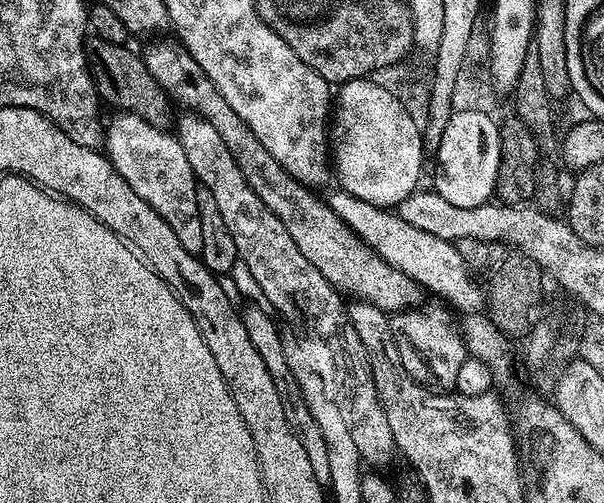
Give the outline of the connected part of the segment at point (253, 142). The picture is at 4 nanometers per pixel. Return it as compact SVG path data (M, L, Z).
M157 43L143 49L147 71L151 71L162 89L169 93L173 91L188 110L200 114L211 123L211 127L215 127L215 131L219 131L239 171L243 171L247 183L251 183L251 191L255 191L255 195L259 195L259 199L263 199L266 207L273 212L275 219L283 223L283 228L287 230L287 235L291 235L295 247L299 247L303 259L307 259L307 263L311 263L311 267L315 267L315 271L319 271L319 275L323 275L323 279L327 279L334 289L344 294L354 293L354 298L384 309L390 315L406 308L410 304L409 292L415 289L413 280L403 275L403 271L392 269L379 259L373 249L366 248L333 209L313 194L316 192L292 177L275 159L275 155L271 155L271 151L267 151L267 147L255 139L255 131L251 131L251 127L247 127L247 123L243 123L243 119L231 111L231 103L223 99L203 67L199 67L199 63L195 63L193 56L182 46L172 44Z

